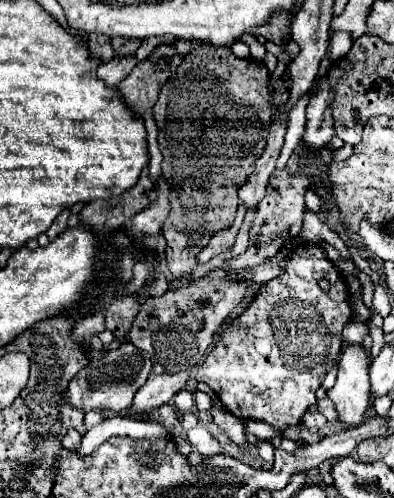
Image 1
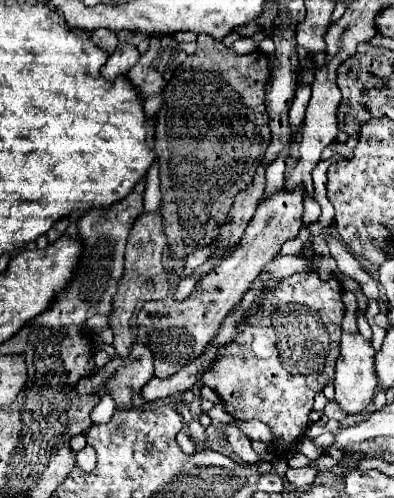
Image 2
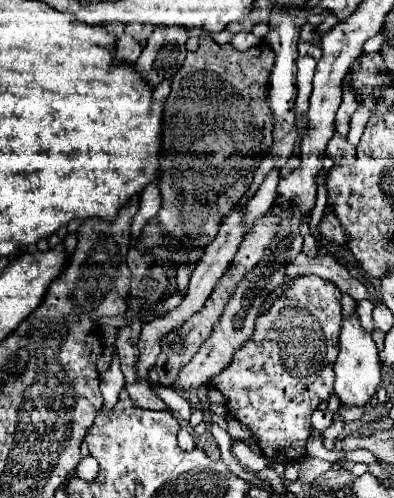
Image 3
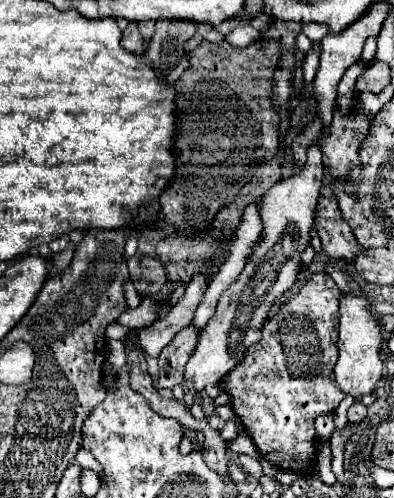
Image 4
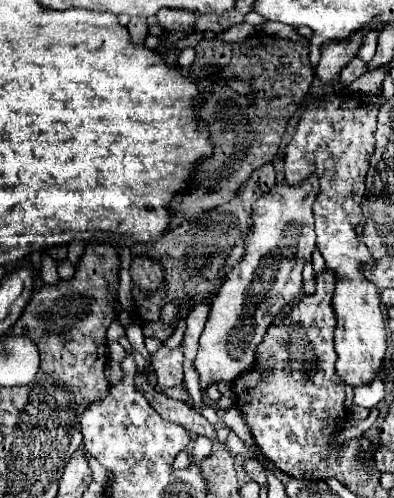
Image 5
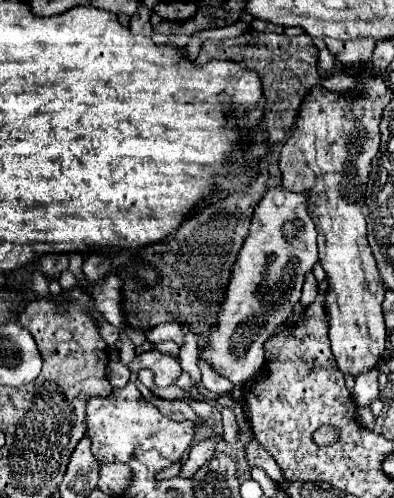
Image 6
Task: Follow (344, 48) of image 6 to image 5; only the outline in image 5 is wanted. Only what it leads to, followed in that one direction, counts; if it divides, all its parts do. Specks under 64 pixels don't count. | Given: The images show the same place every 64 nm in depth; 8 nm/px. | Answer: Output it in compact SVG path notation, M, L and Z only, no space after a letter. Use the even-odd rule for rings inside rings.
M368 32L368 34L364 34L364 42L362 42L362 48L360 48L358 56L364 62L370 62L372 56L374 56L374 50L376 50L376 32Z

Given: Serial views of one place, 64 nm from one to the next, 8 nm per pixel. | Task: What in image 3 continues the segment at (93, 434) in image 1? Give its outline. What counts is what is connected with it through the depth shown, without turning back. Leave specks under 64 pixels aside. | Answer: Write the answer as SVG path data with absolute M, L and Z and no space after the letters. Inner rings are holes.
M89 455L86 458L82 458L80 460L80 464L78 464L78 468L76 468L76 474L80 476L80 478L84 478L84 480L94 480L99 472L99 464L97 460Z

